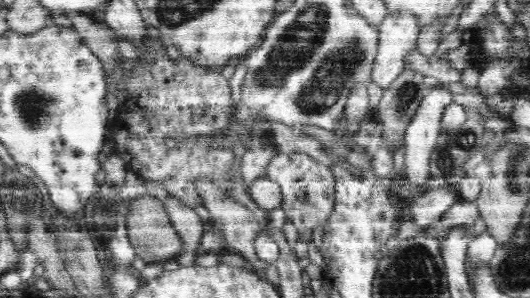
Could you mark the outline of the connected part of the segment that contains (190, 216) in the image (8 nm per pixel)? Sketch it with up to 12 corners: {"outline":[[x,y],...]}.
{"outline":[[173,195],[163,201],[183,251],[179,266],[190,267],[206,232],[195,208]]}

